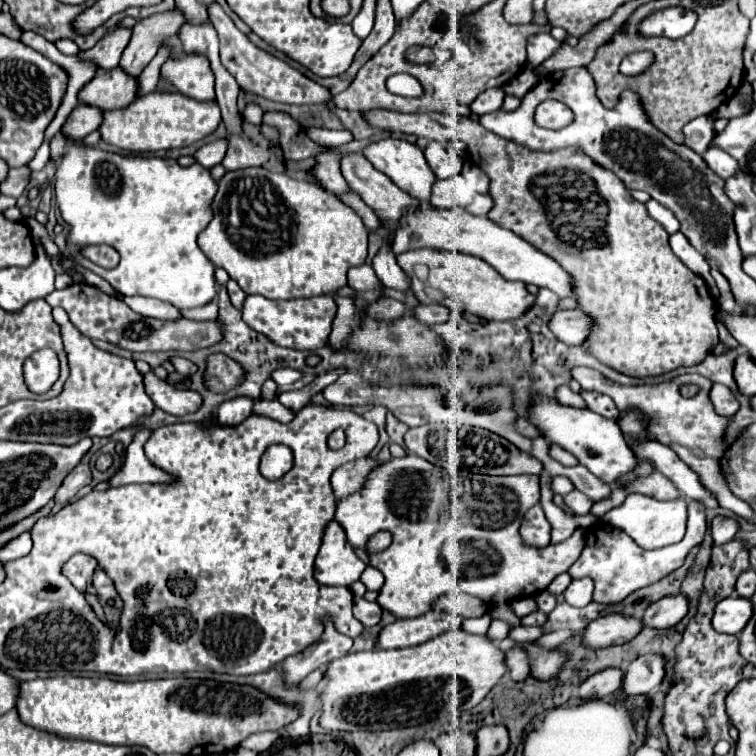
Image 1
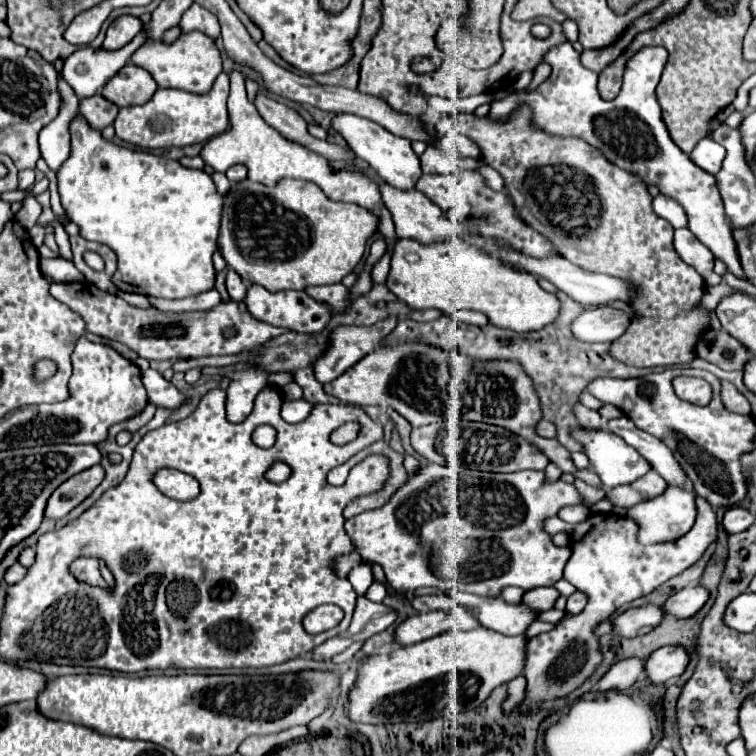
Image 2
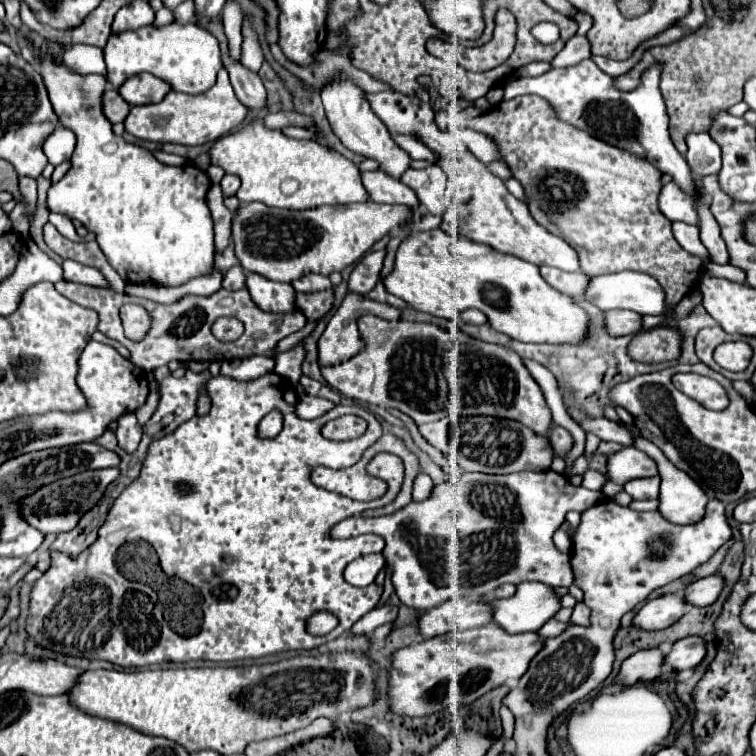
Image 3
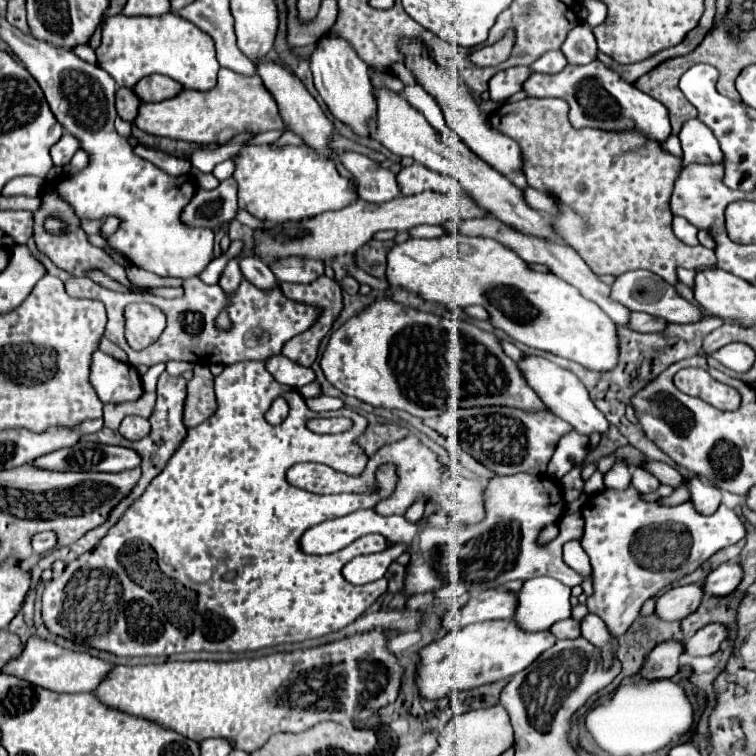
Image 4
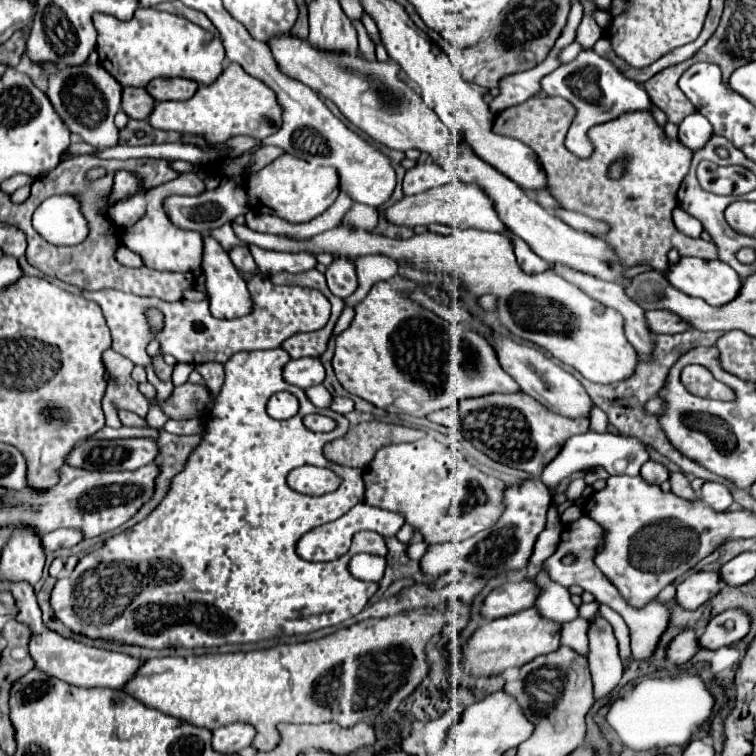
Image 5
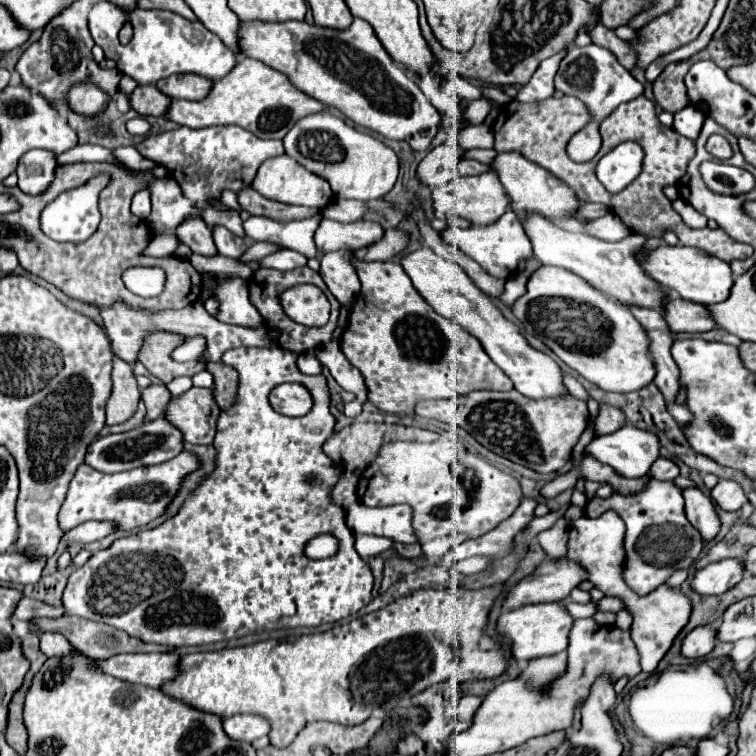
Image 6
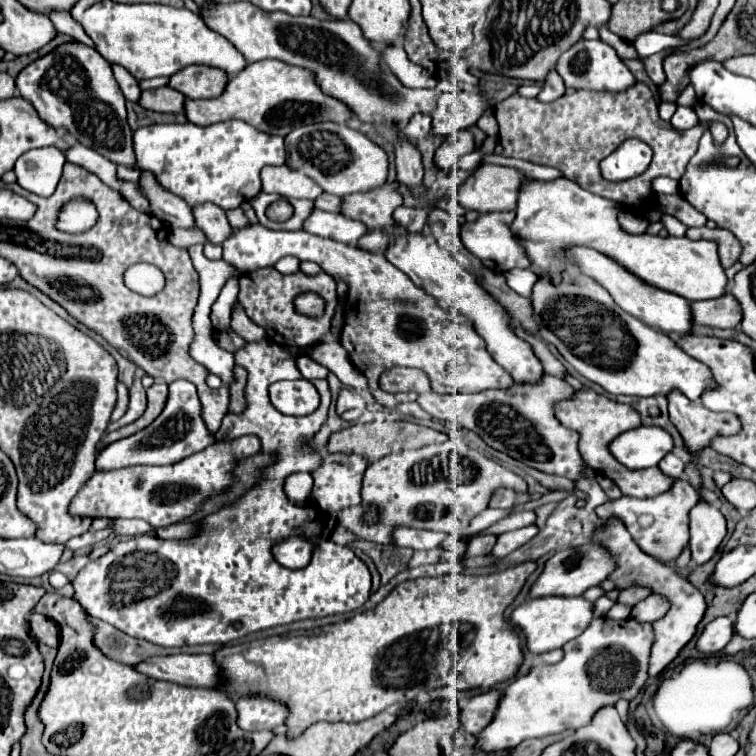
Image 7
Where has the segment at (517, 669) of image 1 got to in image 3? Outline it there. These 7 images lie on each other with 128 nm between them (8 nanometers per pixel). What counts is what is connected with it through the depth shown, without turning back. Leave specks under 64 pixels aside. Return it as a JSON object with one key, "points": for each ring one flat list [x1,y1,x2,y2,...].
{"points":[[506,706,500,708,500,716,502,716,502,728,504,728,502,740,508,742,512,738,512,732,514,732,514,716,512,716,512,712]]}

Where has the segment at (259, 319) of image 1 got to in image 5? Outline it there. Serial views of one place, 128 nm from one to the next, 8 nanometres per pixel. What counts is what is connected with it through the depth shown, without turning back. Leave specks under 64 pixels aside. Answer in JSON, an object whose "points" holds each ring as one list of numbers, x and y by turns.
{"points":[[238,244,238,246,230,248,230,250,228,250,228,256,232,258,232,264,234,264,238,270,242,270,242,272,252,272,252,270,256,268,254,258,252,258,248,246,244,246,244,244]]}

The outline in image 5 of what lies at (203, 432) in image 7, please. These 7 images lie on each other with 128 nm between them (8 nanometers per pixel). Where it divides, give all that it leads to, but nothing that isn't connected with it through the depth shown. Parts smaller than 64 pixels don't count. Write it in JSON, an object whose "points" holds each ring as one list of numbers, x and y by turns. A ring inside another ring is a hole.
{"points":[[176,364,174,374,172,374,172,384,174,384,174,386,186,384,186,382,188,382,188,374,190,374,192,370,194,370,194,368,192,368,190,364],[154,438,126,440,84,440,68,456,70,466,88,470,136,470,154,462,158,442]]}

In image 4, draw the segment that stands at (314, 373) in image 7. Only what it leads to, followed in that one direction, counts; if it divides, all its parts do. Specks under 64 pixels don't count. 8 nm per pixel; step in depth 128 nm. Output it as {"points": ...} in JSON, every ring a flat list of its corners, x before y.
{"points":[[282,354,270,358,268,370,280,384,286,384,286,386,292,386,292,388,302,388,302,386,306,386,306,384,316,380,316,374,314,374,312,368,300,366,296,362,288,360]]}

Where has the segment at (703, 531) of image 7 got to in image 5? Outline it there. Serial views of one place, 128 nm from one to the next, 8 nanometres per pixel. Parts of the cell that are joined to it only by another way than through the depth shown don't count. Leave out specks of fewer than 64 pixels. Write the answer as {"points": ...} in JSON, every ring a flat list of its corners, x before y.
{"points":[[672,472,670,474,670,482,672,482,672,492,680,498,686,498,686,500,696,500,696,494,690,486,690,480,684,476,684,474,678,474,678,472]]}

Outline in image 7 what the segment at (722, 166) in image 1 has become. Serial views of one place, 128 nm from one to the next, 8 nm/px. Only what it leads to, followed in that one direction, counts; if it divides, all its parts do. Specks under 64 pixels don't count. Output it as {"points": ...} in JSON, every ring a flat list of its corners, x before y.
{"points":[[678,106,678,110,674,112,674,116,670,118,672,126,676,130,688,130,692,126,698,124,698,116,694,112,694,108,688,108,688,106]]}

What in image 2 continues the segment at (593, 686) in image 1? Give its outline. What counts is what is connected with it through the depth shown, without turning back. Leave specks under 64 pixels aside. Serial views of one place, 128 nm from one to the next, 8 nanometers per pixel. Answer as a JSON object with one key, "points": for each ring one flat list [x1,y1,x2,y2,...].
{"points":[[624,658,616,666,604,674,604,678,596,684,598,690,626,690,634,686,634,682,644,674,644,660,640,658]]}

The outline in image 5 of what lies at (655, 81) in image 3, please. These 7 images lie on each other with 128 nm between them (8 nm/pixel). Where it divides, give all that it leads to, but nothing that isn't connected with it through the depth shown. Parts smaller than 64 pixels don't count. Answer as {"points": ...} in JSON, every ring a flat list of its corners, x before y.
{"points":[[582,50,572,62,558,66,552,74,548,74,542,80,542,90,548,96,562,96,562,98,566,98,568,102,572,102,576,106,578,114,574,118,572,128,568,130,566,148,572,150,572,154,578,156,578,158,587,158,594,150,587,136,588,130,592,126,614,120,624,112,648,110,650,104,652,104,646,90,638,82,634,82,634,80,626,78,624,74,620,74,608,58,598,56,594,50]]}

